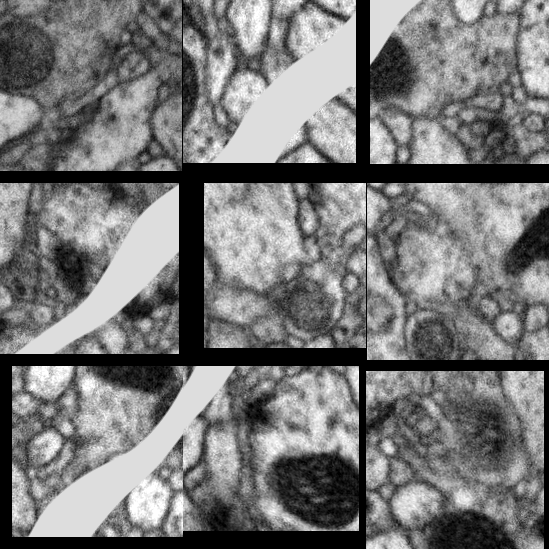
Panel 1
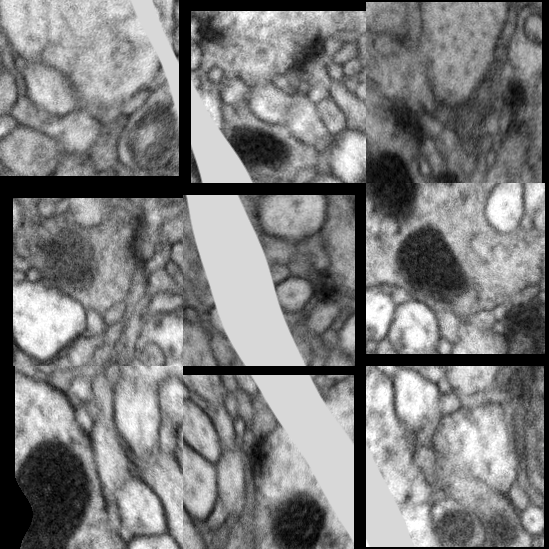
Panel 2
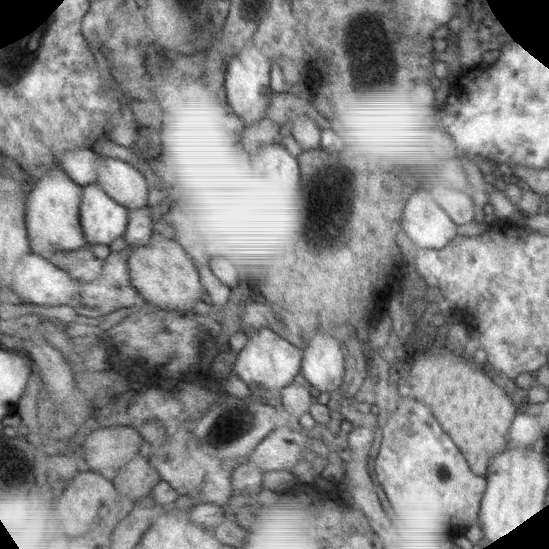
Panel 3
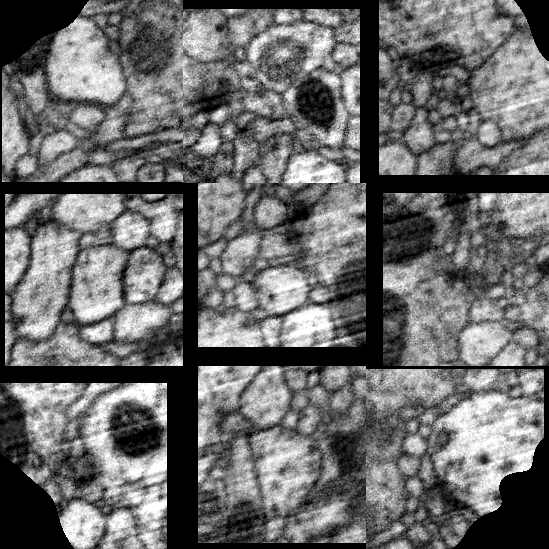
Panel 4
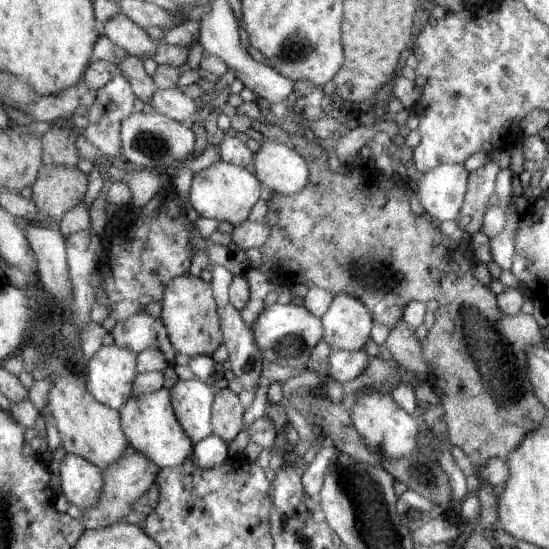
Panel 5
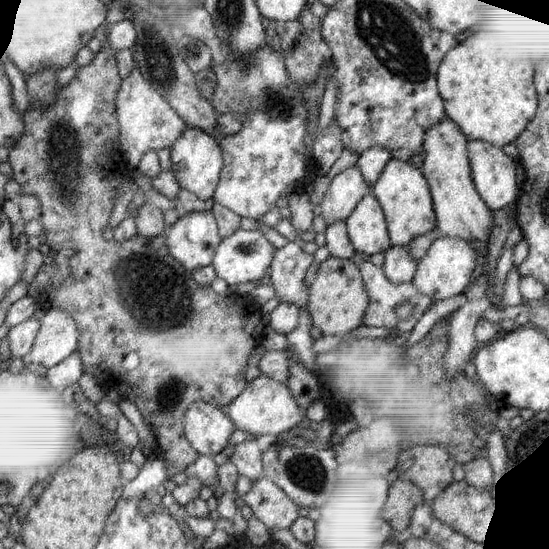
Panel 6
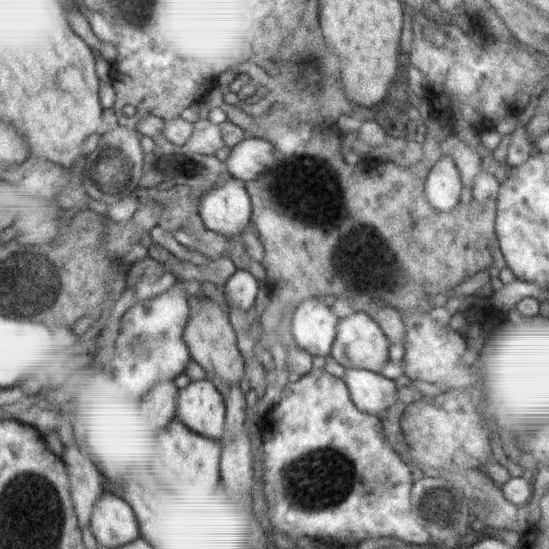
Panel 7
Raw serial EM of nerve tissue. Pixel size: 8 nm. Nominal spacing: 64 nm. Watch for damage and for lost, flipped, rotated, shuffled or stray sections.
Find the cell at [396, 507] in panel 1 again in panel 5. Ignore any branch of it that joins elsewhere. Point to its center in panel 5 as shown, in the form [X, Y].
[279, 168]

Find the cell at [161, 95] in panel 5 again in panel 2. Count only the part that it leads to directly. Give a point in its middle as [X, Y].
[267, 102]

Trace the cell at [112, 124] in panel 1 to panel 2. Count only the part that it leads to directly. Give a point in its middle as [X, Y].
[170, 335]

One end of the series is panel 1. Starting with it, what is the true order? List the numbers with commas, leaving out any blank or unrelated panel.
1, 7, 2, 4, 6, 3, 5

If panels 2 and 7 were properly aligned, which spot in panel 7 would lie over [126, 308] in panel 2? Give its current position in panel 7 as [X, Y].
[103, 311]

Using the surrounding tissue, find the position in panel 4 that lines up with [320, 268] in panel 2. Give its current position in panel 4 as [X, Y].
[302, 209]

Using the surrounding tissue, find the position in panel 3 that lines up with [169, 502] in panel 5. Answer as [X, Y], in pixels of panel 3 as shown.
[22, 152]

